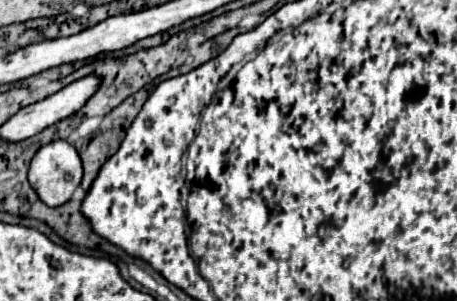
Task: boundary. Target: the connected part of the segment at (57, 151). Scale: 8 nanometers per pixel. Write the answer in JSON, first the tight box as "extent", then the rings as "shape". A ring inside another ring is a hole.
{"extent":[28,139,82,207],"shape":[[[60,139],[60,141],[52,141],[52,143],[40,147],[30,163],[28,181],[34,187],[34,191],[38,193],[38,197],[48,207],[58,207],[58,205],[70,201],[74,189],[82,181],[82,163],[80,163],[80,157],[78,157],[78,151],[74,149],[74,145]]]}

